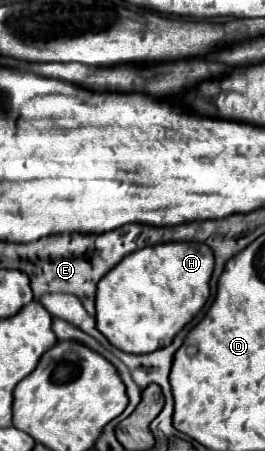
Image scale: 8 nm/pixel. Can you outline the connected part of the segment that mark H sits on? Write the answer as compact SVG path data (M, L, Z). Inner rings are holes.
M164 243L140 249L122 259L106 277L100 279L96 291L96 329L120 351L144 355L172 343L174 335L188 325L204 307L210 291L208 281L214 267L214 255L204 243Z

